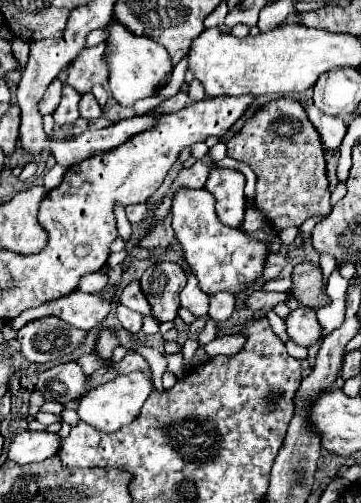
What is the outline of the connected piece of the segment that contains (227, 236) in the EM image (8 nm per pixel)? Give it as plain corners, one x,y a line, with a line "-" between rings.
179,189
173,199
173,231
183,247
185,261
199,281
201,291
213,295
217,291
241,291
245,285
255,281
265,265
269,251
267,243
245,235
241,229
223,225
215,213
215,199
207,189

